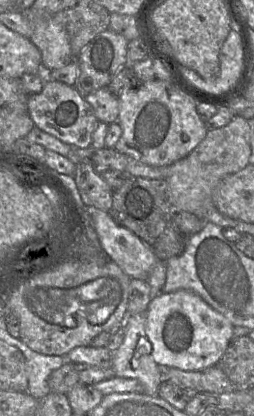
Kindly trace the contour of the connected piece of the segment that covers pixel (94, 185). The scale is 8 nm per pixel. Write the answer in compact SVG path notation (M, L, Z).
M87 163L76 164L74 180L83 203L87 207L95 207L102 211L108 211L112 206L113 190Z

